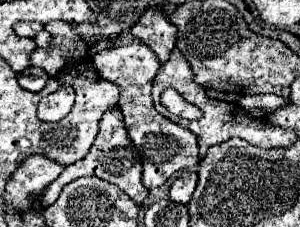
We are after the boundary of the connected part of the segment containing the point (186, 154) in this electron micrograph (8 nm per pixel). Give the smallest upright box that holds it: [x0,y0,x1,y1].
[92,41,200,189]

